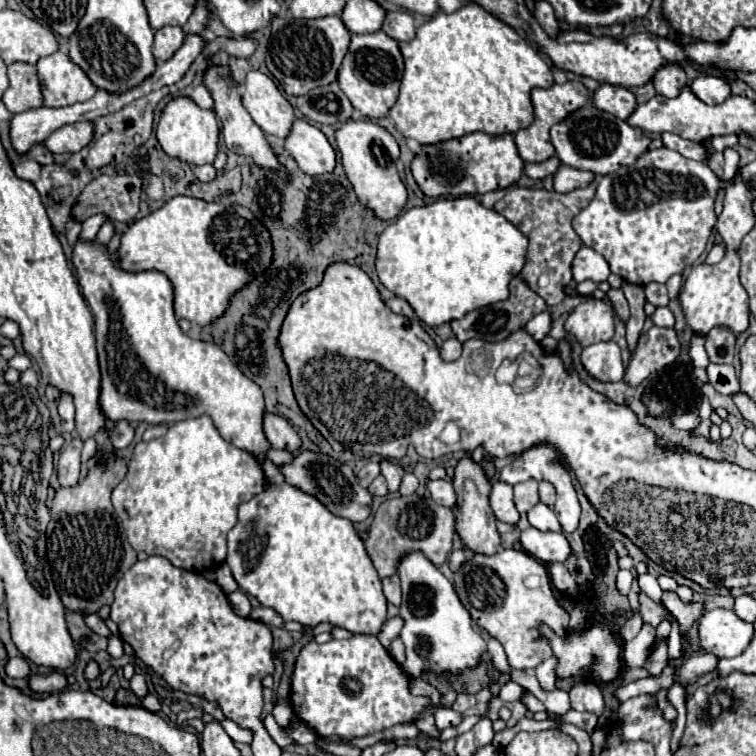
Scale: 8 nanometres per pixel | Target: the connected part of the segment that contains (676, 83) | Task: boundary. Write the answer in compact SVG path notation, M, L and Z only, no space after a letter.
M666 63L656 71L652 83L656 93L664 97L676 97L680 93L680 87L686 83L686 73L678 63Z

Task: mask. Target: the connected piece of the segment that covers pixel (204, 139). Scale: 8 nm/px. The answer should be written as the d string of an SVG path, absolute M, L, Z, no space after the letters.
M180 97L170 101L164 107L164 113L160 117L158 129L158 143L164 149L164 153L172 159L180 159L188 165L204 165L204 163L214 163L216 151L218 151L218 137L220 137L220 127L214 111L204 111L200 109L192 99Z

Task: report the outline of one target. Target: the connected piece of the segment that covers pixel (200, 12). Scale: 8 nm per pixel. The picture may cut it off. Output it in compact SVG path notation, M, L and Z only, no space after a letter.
M198 3L196 9L194 9L194 13L192 13L192 17L188 19L188 23L182 29L186 33L202 33L204 27L206 27L206 21L208 21L208 13L210 13L210 9Z

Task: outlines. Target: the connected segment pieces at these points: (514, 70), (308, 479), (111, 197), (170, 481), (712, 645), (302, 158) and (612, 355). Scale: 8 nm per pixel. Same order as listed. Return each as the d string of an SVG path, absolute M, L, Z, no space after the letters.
M466 3L462 5L458 11L454 13L436 13L430 21L426 21L424 25L418 27L416 37L408 43L400 43L400 51L406 59L406 69L404 69L404 77L402 77L402 85L400 85L400 97L396 101L396 105L390 109L390 117L394 119L398 131L404 137L412 137L416 139L420 145L436 145L440 141L448 141L454 137L462 137L468 133L488 133L488 135L504 135L504 133L516 133L524 127L530 127L534 123L534 107L532 107L532 99L530 99L530 91L534 87L552 87L554 85L554 75L552 75L552 67L540 57L540 53L526 43L526 39L512 27L508 27L506 23L502 23L500 19L496 19L492 13L488 13L484 7L480 7L478 3Z
M304 449L294 455L294 461L290 465L280 467L280 471L286 477L286 483L302 489L308 495L314 495L322 505L326 505L338 517L358 523L358 521L366 521L372 513L372 495L358 483L354 471L346 463L338 463L328 455L312 453Z
M102 173L96 179L92 179L92 183L88 183L88 187L78 195L76 203L70 209L70 219L84 223L88 217L102 213L112 223L114 221L132 221L140 211L142 191L144 191L144 183L138 175L118 175L118 173L106 175L106 173Z
M202 415L202 417L196 417L196 419L186 419L186 421L178 421L174 425L170 425L168 433L160 439L152 439L152 441L140 441L134 449L134 455L128 463L128 475L116 485L116 489L112 491L112 505L118 513L118 517L122 519L124 523L124 529L126 529L126 535L128 535L128 541L130 545L136 549L136 551L144 551L146 555L162 555L166 557L172 565L176 567L182 567L182 569L188 569L188 571L196 571L196 573L206 573L206 571L214 571L220 563L224 563L226 559L226 533L236 525L238 521L238 505L244 503L244 501L250 501L254 495L258 495L260 491L264 489L264 475L260 471L260 465L256 463L256 459L234 447L232 443L224 441L220 437L220 433L216 431L212 419L208 415Z
M732 609L706 611L698 623L700 647L718 657L736 657L754 639L754 625L740 619Z
M304 119L294 121L284 149L292 153L298 167L308 175L332 173L336 167L336 153L326 135Z
M602 341L596 345L584 347L582 363L592 377L596 377L604 383L620 381L624 375L620 347L614 341Z

